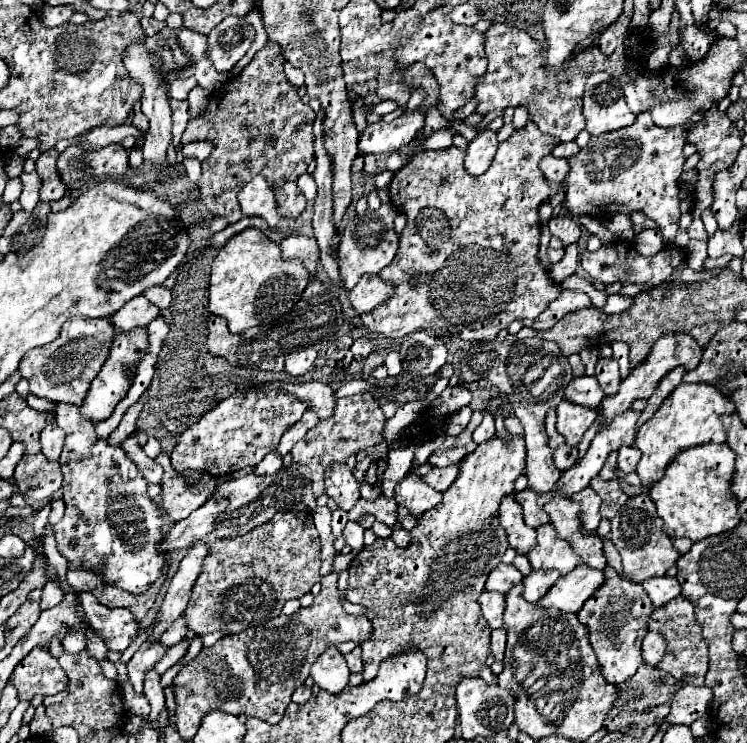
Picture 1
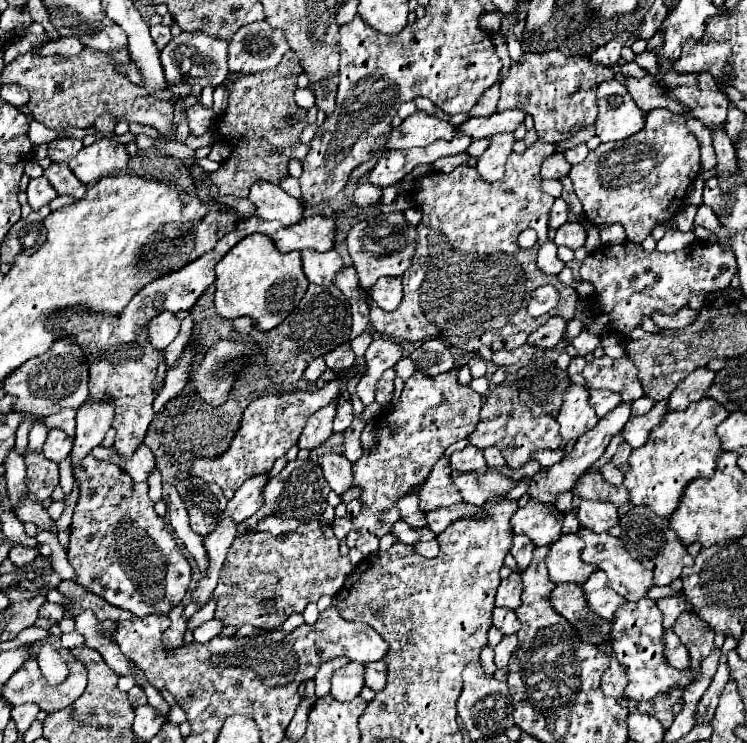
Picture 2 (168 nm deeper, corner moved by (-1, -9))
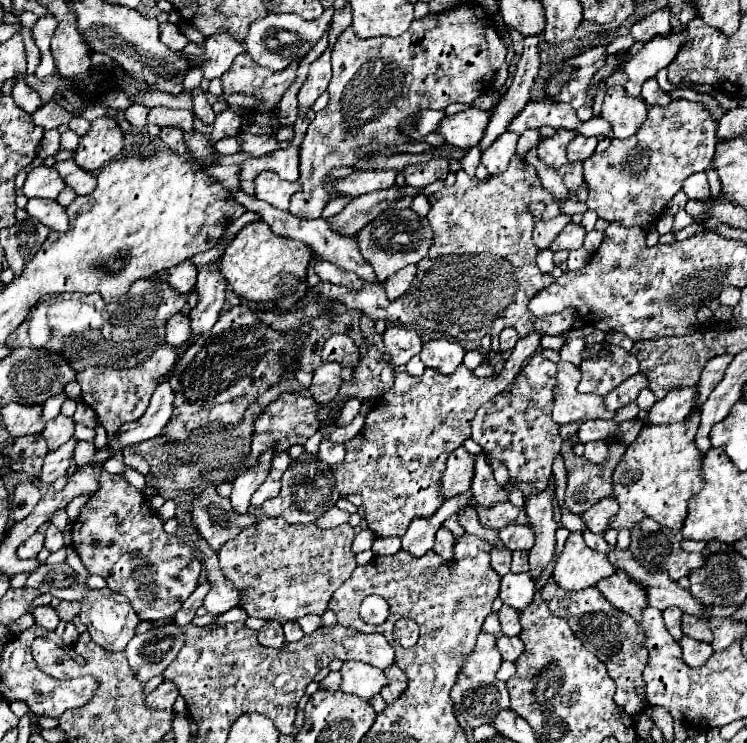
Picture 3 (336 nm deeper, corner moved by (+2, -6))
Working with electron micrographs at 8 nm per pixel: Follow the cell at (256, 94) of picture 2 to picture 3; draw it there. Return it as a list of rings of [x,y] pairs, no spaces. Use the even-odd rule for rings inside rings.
[[[242,53],[234,59],[230,69],[222,75],[223,92],[254,95],[262,101],[262,105],[256,111],[268,113],[276,109],[280,97],[296,79],[296,69],[298,65],[292,65],[284,71],[274,73],[254,63],[250,55]]]

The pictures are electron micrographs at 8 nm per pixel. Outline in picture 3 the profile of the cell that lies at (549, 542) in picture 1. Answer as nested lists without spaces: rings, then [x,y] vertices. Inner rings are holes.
[[[570,533],[552,577],[560,583],[560,587],[580,591],[594,587],[598,581],[614,575],[614,571],[616,567],[612,567],[604,553],[596,553],[584,543],[582,533]]]

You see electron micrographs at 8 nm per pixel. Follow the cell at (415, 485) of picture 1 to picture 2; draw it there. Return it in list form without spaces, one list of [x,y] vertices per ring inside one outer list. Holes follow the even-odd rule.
[[[441,458],[429,472],[427,480],[419,488],[419,508],[423,512],[439,510],[461,502],[461,494],[451,486],[451,466],[447,458]]]

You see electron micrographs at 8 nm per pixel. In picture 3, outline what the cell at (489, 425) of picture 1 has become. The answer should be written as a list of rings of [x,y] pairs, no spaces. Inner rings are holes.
[[[492,459],[490,465],[492,465],[492,469],[494,469],[494,479],[498,481],[498,485],[504,487],[504,485],[508,483],[508,469],[506,469],[500,461],[496,461],[496,459]]]

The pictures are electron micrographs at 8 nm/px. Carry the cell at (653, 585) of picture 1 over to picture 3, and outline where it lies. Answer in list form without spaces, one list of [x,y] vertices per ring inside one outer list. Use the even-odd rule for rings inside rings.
[[[670,607],[668,611],[664,611],[664,623],[666,623],[670,635],[672,635],[676,641],[680,641],[680,639],[684,637],[682,627],[680,627],[680,625],[682,625],[682,611],[680,611],[678,607]]]

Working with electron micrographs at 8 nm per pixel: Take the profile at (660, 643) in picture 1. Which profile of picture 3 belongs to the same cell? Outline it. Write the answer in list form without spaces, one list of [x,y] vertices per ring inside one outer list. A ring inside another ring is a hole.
[[[686,637],[684,641],[680,641],[680,645],[684,651],[684,661],[692,667],[702,667],[714,653],[710,643],[702,643],[702,641],[696,641],[692,637]]]

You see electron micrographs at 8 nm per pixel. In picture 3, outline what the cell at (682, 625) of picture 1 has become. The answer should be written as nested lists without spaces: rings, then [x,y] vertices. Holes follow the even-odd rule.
[[[684,615],[684,619],[682,619],[682,631],[684,631],[684,635],[688,635],[692,639],[698,639],[698,641],[712,643],[712,639],[714,639],[708,623],[704,623],[702,619],[696,619],[692,615]]]

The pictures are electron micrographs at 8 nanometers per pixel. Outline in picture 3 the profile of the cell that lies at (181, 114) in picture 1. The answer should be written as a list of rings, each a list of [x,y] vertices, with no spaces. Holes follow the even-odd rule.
[[[196,87],[194,91],[192,91],[192,97],[194,97],[194,115],[198,117],[198,119],[202,119],[204,123],[214,123],[214,119],[216,119],[216,115],[214,115],[214,111],[212,111],[212,105],[206,101],[206,93],[200,89],[200,87]]]

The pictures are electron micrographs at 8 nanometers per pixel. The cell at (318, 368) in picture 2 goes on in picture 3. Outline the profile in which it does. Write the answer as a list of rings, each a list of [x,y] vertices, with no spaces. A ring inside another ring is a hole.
[[[324,363],[320,369],[314,371],[310,393],[316,403],[326,405],[338,395],[338,389],[342,385],[340,371],[342,371],[342,365],[336,365],[336,363]]]

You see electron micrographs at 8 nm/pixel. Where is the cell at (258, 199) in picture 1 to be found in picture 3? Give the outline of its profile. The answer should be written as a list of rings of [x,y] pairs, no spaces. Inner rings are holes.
[[[262,171],[256,177],[256,197],[268,201],[276,209],[288,209],[290,197],[298,191],[302,191],[300,181],[284,181],[274,171]]]

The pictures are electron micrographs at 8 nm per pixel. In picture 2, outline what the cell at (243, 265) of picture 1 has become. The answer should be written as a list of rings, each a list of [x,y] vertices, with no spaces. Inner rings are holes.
[[[263,234],[243,238],[239,244],[235,244],[233,250],[229,250],[221,258],[215,270],[217,270],[215,312],[221,318],[229,320],[249,316],[253,320],[253,328],[261,332],[279,326],[301,302],[309,286],[301,268],[301,254],[299,252],[281,254],[271,242],[271,238]]]

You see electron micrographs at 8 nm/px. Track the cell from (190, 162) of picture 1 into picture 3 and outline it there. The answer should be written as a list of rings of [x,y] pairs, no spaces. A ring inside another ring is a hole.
[[[230,109],[222,111],[220,115],[216,115],[214,131],[212,131],[214,139],[220,139],[224,135],[238,135],[240,133],[240,121],[242,119],[234,111],[230,111]]]

